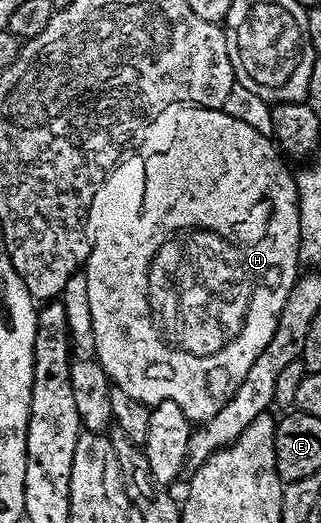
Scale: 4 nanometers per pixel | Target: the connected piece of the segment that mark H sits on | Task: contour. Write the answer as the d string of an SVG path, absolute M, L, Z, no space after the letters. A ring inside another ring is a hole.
M186 104L178 112L178 123L174 126L174 139L171 140L170 147L163 154L150 154L147 156L146 162L142 158L134 158L131 162L129 160L123 161L106 175L104 184L100 184L100 188L90 205L88 229L92 235L92 241L90 244L90 255L86 257L84 273L88 280L88 304L92 308L92 332L96 336L94 353L96 361L102 365L104 372L110 377L111 383L120 387L124 392L128 392L128 396L132 396L132 400L140 400L148 407L160 404L164 400L172 400L176 404L180 404L180 408L184 408L184 416L188 416L191 423L205 424L209 418L216 416L216 412L220 412L220 408L224 408L224 404L228 404L228 400L234 398L234 393L238 391L240 384L248 376L248 368L252 368L252 364L256 364L256 356L260 356L260 352L264 352L264 348L268 348L268 344L278 327L284 304L288 300L288 292L292 292L294 283L300 277L300 269L298 270L298 266L300 267L300 259L298 257L298 245L300 244L298 184L292 170L290 174L289 168L286 167L287 159L280 153L277 145L267 135L256 132L256 128L252 128L249 124L244 124L244 120L236 120L236 116L228 116L220 108L210 110L206 106Z

